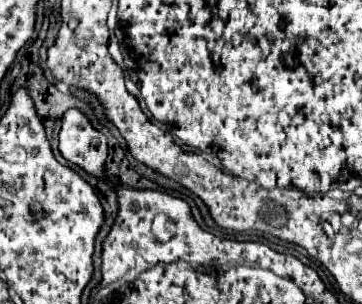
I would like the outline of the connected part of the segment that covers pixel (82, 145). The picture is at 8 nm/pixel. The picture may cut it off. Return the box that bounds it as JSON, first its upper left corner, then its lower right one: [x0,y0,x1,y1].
[59,109,109,177]

